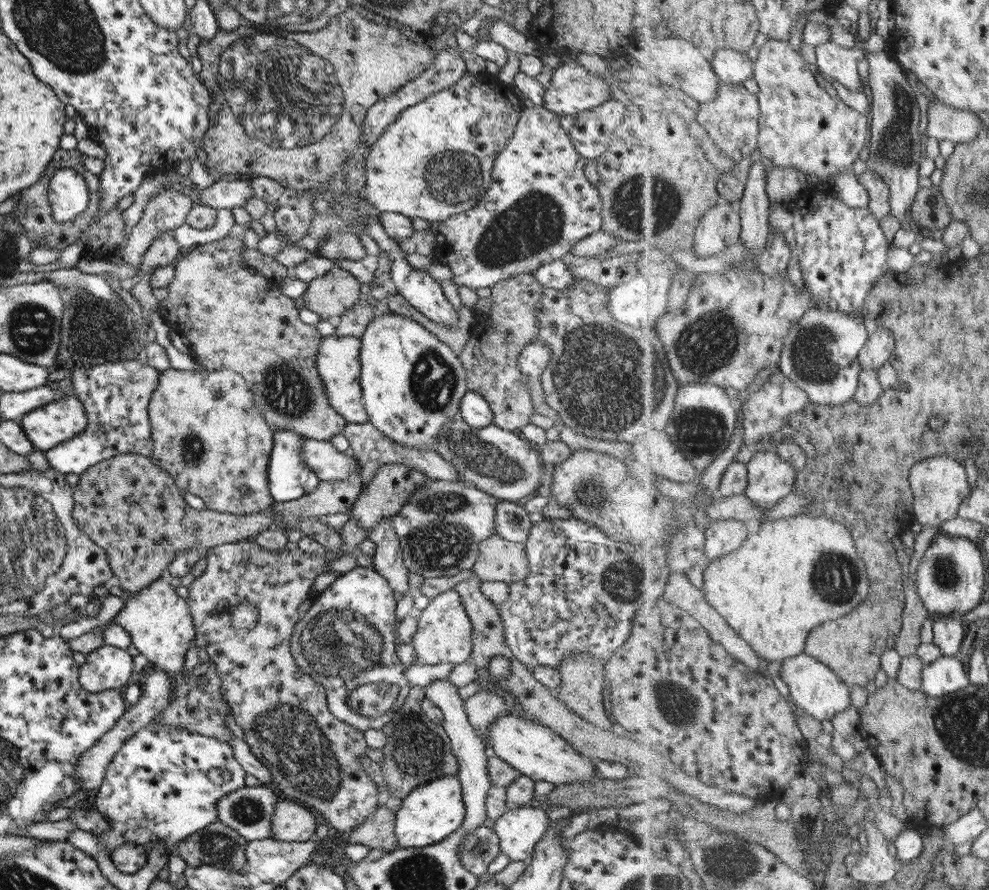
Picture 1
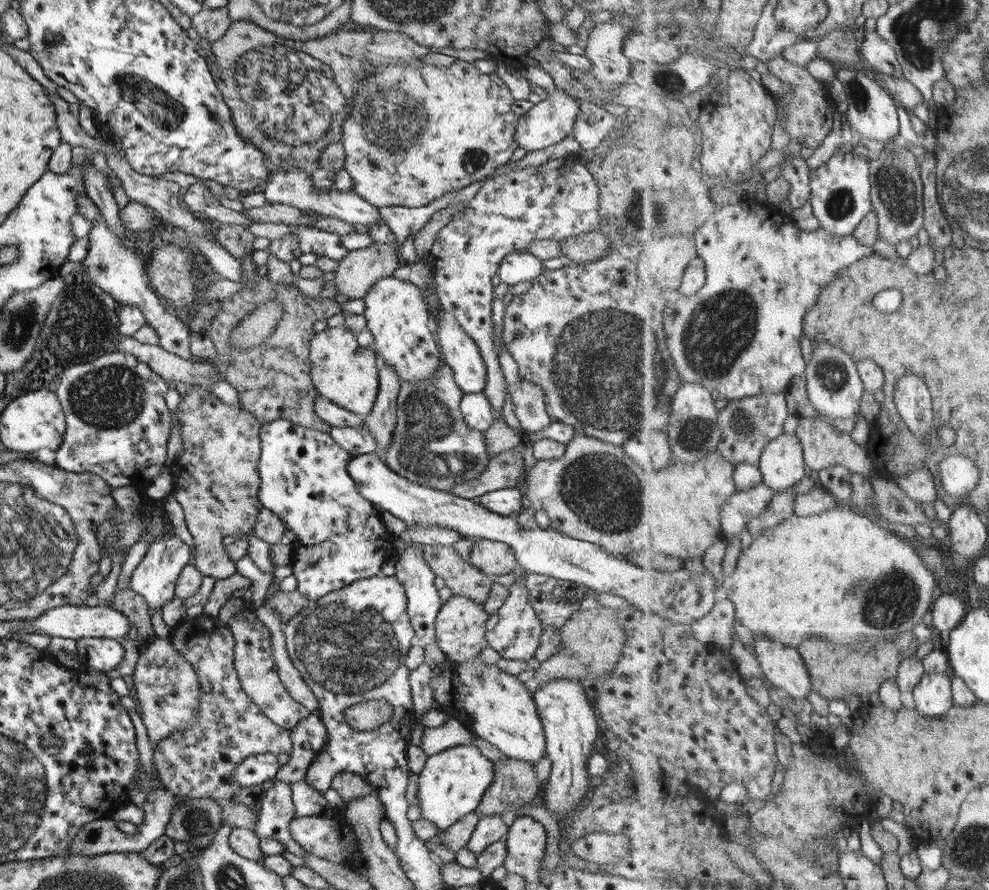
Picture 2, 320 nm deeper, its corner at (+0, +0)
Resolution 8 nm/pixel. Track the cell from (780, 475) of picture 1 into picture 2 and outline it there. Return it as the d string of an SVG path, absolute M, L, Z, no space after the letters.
M796 433L777 437L762 452L759 465L763 483L776 492L801 482L808 467L801 439Z

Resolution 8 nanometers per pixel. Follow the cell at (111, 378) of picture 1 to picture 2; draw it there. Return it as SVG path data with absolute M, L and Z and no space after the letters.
M121 351L102 354L94 361L67 367L57 378L56 397L64 416L65 430L54 465L74 473L91 473L105 479L110 486L142 486L144 481L166 470L167 439L171 422L163 396L167 383L147 363Z

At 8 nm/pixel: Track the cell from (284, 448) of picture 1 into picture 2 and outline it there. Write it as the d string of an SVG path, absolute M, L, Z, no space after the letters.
M282 419L261 425L258 437L260 440L260 453L257 461L257 472L259 477L257 500L263 508L270 510L279 520L281 520L287 531L295 535L295 538L290 542L292 554L292 563L290 567L292 568L292 575L296 578L296 591L309 601L315 601L328 592L347 586L355 579L367 578L379 574L381 564L383 564L383 556L389 552L389 546L392 546L393 538L391 534L385 530L375 505L359 494L353 479L347 472L346 466L349 460L352 459L352 454L343 450L328 433L305 426L295 425Z

